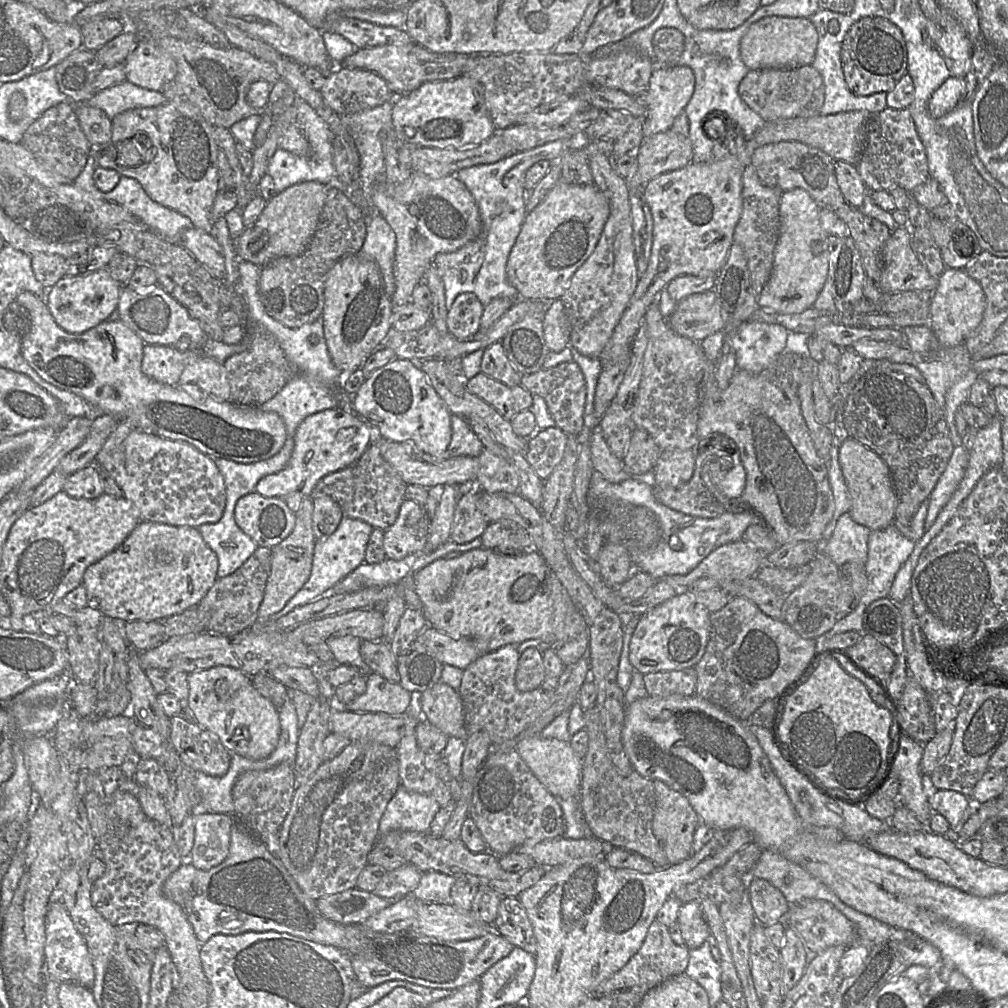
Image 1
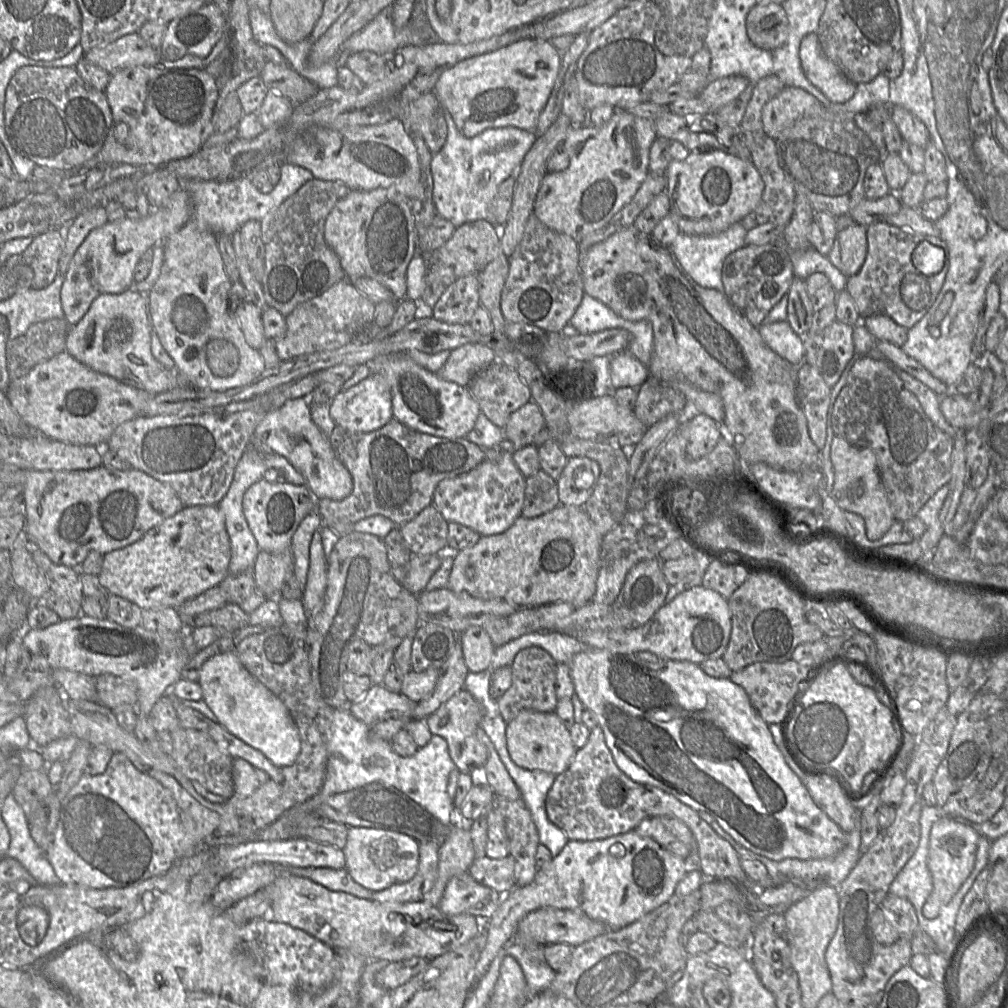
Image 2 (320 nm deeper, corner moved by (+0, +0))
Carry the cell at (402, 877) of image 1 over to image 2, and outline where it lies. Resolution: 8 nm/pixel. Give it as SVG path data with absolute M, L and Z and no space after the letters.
M349 827L346 845L342 851L350 876L372 892L383 891L394 884L411 880L419 863L419 843L415 839L381 829Z

